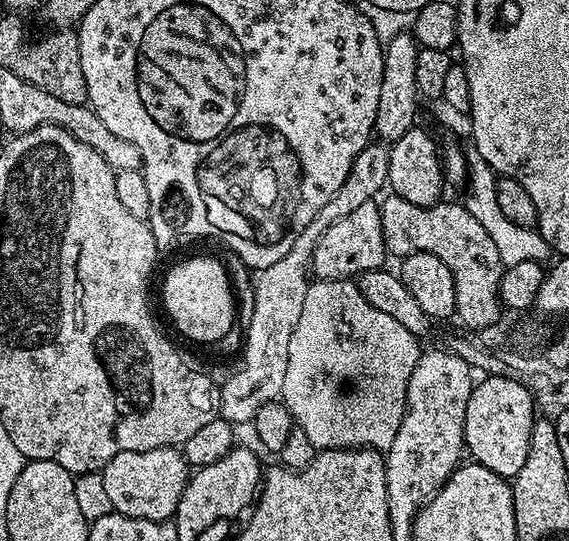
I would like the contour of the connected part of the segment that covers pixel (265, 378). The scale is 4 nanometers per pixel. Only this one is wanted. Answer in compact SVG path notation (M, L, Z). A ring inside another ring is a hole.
M373 140L363 147L359 156L347 172L347 180L339 184L339 192L315 214L315 219L303 228L291 246L291 251L282 259L268 265L256 273L253 288L253 304L249 322L245 324L242 349L239 354L241 364L235 369L218 391L218 413L235 426L250 423L262 404L276 401L282 392L287 374L287 359L290 352L291 335L303 312L307 288L310 283L313 254L319 237L337 220L343 220L355 208L374 201L386 189L389 180L389 146L384 141Z

